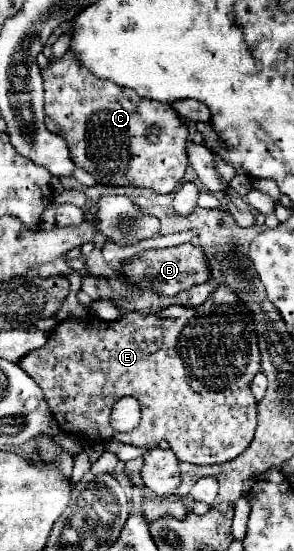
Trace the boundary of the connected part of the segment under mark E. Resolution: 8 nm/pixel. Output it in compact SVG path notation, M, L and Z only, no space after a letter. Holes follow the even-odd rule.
M219 285L209 299L199 305L199 307L183 307L183 305L173 305L169 307L169 311L161 311L161 313L149 313L149 315L141 315L139 311L129 311L123 317L119 317L117 321L101 321L97 317L91 317L87 321L61 321L47 337L47 343L35 351L31 351L29 355L25 355L21 359L21 369L43 389L45 393L45 401L49 403L53 415L57 417L63 433L67 435L75 435L83 445L93 445L93 443L101 443L107 439L115 439L127 445L147 445L147 447L155 447L159 445L161 439L171 441L171 449L175 451L179 461L187 461L187 463L195 463L195 465L215 465L215 463L225 463L225 461L233 461L235 457L239 457L253 441L255 435L255 427L257 427L257 401L251 395L251 379L259 373L261 369L261 353L257 347L257 333L255 333L255 325L253 325L253 315L247 309L247 305L239 299L239 295L235 291L231 291L231 287L227 285ZM121 397L135 397L139 401L141 407L141 421L139 421L139 429L133 429L131 433L119 433L111 427L109 423L109 415L111 409L115 405L115 401L119 401Z

